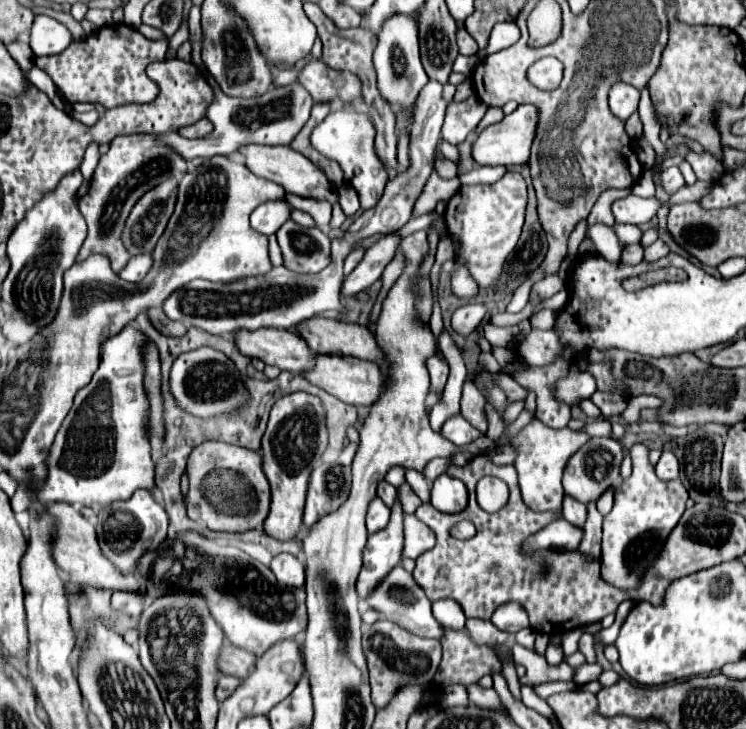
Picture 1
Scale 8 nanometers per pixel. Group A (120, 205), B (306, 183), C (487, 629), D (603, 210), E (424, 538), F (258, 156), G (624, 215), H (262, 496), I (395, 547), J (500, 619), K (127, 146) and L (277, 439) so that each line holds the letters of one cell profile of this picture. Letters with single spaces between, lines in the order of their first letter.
A K
B F
C
D
E
G
H
I
J
L

